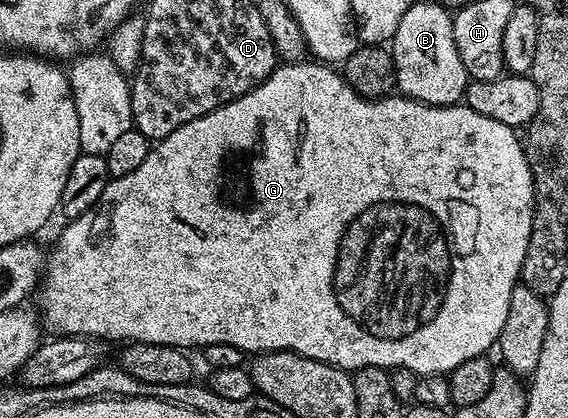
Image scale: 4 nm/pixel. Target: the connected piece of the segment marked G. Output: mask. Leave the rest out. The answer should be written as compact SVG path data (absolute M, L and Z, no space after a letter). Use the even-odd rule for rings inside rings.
M285 61L265 78L255 89L251 89L243 97L199 117L195 121L187 121L175 133L166 139L154 142L147 153L147 161L139 165L139 169L131 169L131 173L110 178L107 189L97 201L81 216L68 220L57 239L57 244L47 255L47 262L43 278L39 284L41 295L41 311L39 319L46 332L57 337L66 335L85 335L89 339L103 339L114 341L121 339L125 343L150 343L151 345L171 345L182 349L198 347L204 349L211 345L235 345L235 349L246 353L264 353L266 351L290 351L299 353L303 357L311 357L315 361L323 361L332 367L340 367L342 371L350 373L364 367L406 367L418 375L443 375L448 376L463 361L480 359L486 354L489 346L493 347L498 342L504 322L510 308L511 291L515 289L521 278L523 257L527 253L527 241L533 224L533 178L529 162L525 156L525 149L520 138L515 136L514 128L503 125L499 121L491 121L491 117L483 117L464 105L451 107L429 107L414 99L407 99L400 93L386 95L384 99L364 99L345 80L344 74L332 66L318 61Z

